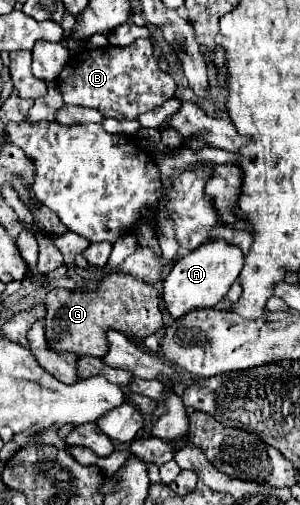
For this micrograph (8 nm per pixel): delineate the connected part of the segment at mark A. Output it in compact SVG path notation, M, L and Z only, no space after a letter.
M212 240L210 244L200 246L178 258L178 262L164 280L164 292L162 292L164 310L170 316L170 320L178 320L180 316L192 310L214 308L216 304L220 304L230 286L236 282L242 266L244 266L242 250L226 240Z

